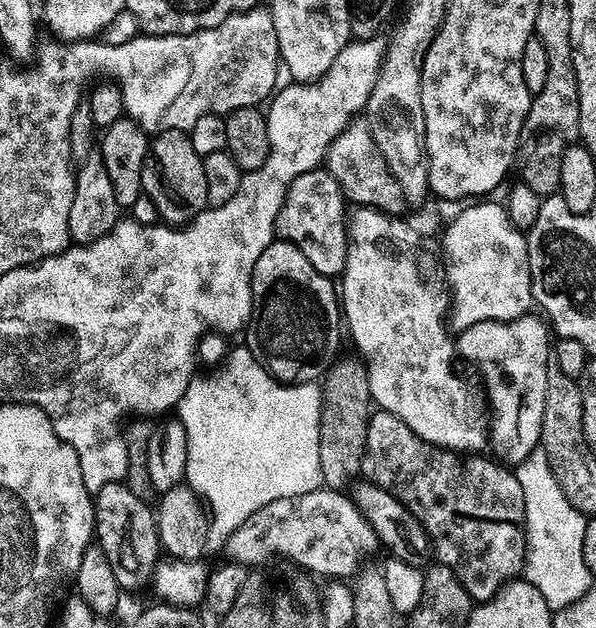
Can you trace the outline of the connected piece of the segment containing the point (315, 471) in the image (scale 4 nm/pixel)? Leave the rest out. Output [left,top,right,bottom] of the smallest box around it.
[177,346,323,551]

